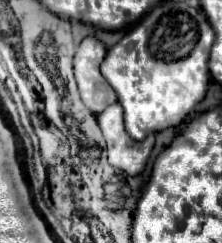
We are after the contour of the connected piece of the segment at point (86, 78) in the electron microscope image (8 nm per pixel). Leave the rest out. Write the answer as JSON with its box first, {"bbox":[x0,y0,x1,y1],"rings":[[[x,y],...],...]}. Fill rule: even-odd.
{"bbox":[74,36,116,114],"rings":[[[94,36],[84,38],[74,56],[74,76],[78,82],[78,90],[82,102],[92,114],[100,114],[104,108],[116,102],[116,92],[98,70],[104,56],[106,46]]]}

